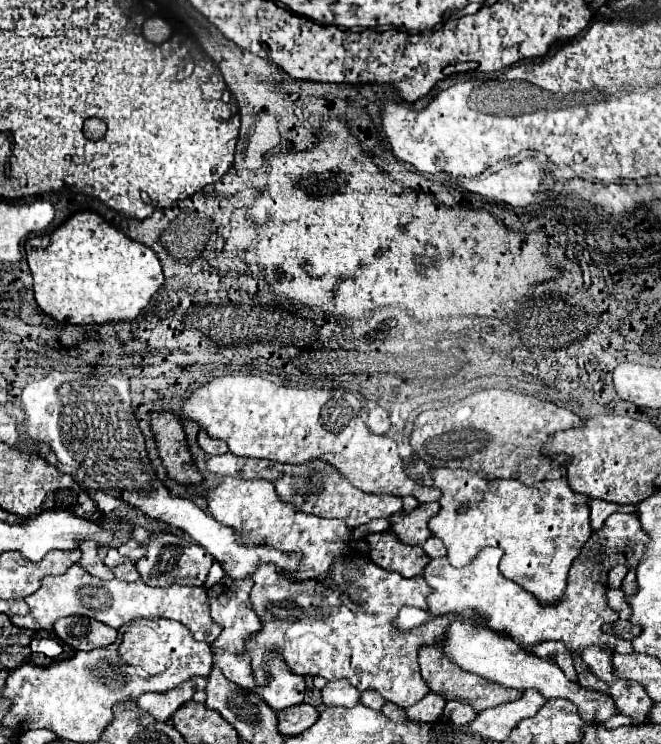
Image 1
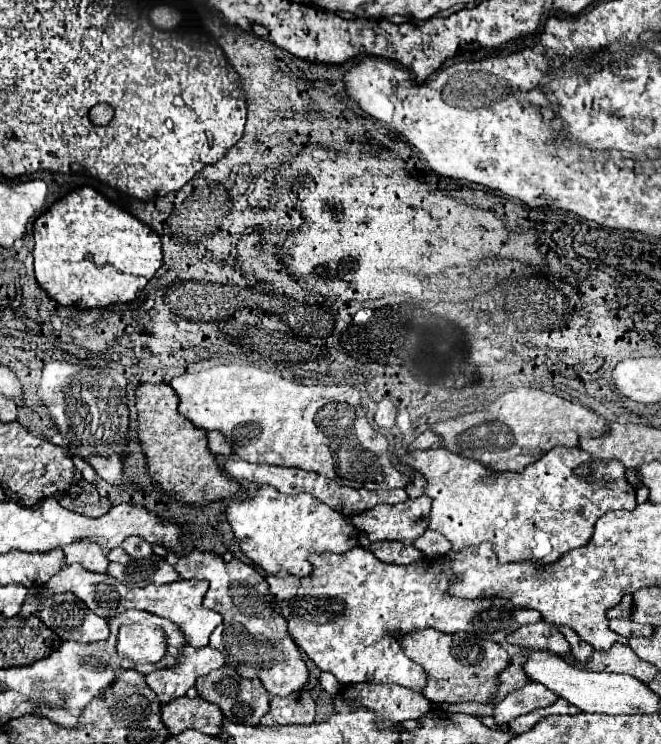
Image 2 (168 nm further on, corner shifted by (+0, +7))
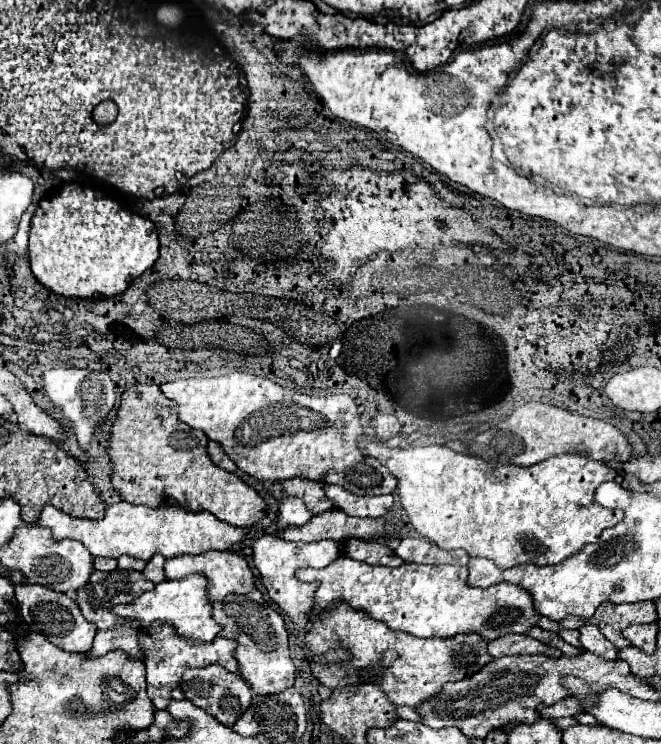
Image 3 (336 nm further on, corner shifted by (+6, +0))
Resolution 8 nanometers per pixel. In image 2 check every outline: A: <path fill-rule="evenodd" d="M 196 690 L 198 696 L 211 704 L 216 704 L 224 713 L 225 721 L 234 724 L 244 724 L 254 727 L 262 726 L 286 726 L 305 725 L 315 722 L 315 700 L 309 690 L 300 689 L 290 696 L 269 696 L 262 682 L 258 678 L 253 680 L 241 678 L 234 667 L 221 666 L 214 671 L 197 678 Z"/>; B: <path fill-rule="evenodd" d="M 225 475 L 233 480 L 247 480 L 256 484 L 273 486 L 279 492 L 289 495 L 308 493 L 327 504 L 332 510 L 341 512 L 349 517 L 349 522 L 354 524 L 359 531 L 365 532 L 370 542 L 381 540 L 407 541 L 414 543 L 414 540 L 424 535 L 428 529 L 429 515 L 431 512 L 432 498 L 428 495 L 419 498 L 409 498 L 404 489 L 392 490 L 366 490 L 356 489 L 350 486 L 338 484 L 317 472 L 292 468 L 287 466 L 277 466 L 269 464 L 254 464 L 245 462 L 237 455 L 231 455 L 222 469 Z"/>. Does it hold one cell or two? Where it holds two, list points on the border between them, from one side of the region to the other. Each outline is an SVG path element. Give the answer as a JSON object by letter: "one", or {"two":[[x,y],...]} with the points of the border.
{"A":{"two":[[270,696],[269,709],[261,718],[261,724]]},"B":{"two":[[408,496],[404,501],[397,503],[378,503],[366,511],[349,517]]}}

